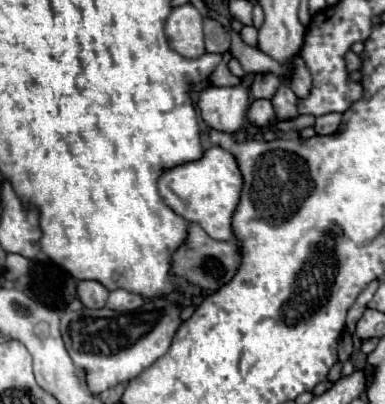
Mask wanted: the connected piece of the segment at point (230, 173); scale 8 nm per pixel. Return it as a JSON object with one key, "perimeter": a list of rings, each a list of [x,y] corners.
{"perimeter":[[[221,146],[209,148],[201,160],[171,168],[163,172],[163,176],[159,178],[159,192],[165,204],[183,218],[187,218],[189,222],[201,224],[201,228],[211,238],[217,240],[235,240],[231,218],[239,204],[241,186],[243,186],[243,174],[237,166],[237,160],[231,152],[223,150]]]}

